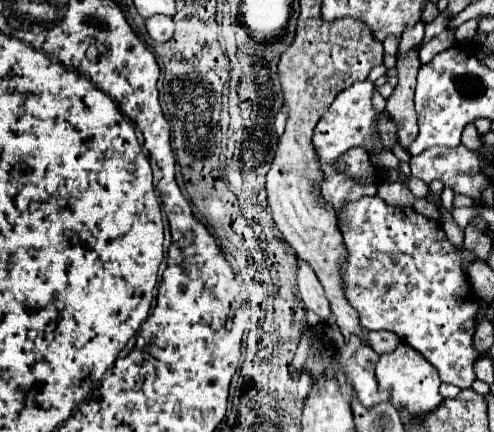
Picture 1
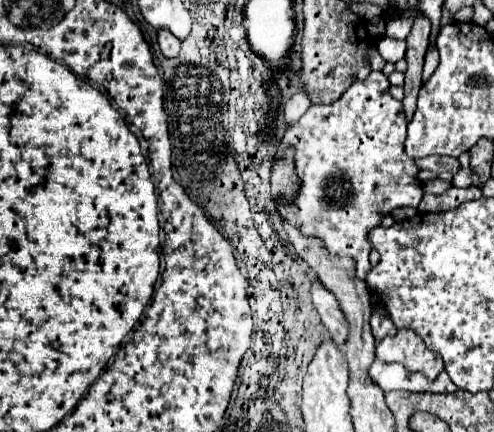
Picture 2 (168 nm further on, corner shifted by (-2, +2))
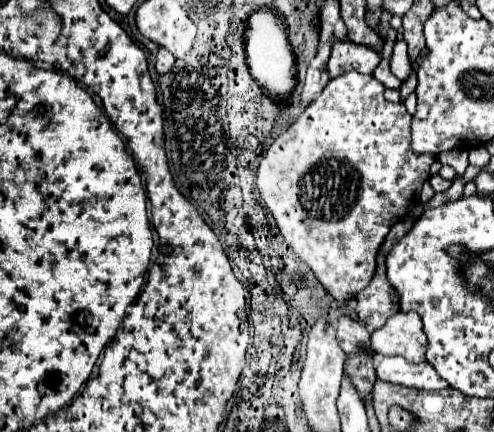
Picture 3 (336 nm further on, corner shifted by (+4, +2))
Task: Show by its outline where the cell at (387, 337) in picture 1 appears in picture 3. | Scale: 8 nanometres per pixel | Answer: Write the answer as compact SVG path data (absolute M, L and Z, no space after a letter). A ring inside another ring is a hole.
M404 220L404 222L398 222L390 230L386 242L382 244L382 248L378 252L378 266L376 266L376 274L374 274L372 282L362 292L358 292L358 296L356 296L356 314L358 314L358 320L364 326L368 326L368 330L382 328L386 324L386 320L394 312L400 310L396 290L392 288L392 284L386 278L386 256L392 250L392 246L404 234L410 232L412 224L414 224L414 220Z

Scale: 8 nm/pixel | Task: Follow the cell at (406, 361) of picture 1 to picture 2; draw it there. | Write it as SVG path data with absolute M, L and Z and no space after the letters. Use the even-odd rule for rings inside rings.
M398 330L396 336L382 340L376 346L376 358L386 364L402 364L408 372L422 372L430 382L444 370L440 356L432 354L432 350L424 346L424 340L410 330Z

